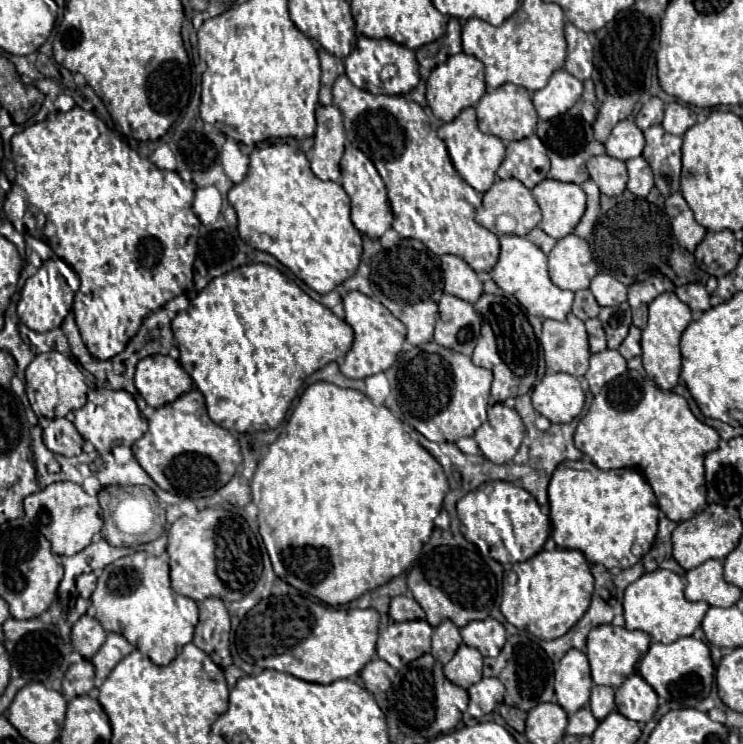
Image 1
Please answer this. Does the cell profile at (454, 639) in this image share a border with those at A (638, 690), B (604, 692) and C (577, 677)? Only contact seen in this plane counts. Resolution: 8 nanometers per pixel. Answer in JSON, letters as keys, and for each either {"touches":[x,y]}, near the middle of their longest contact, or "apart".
{"A":"apart","B":"apart","C":"apart"}

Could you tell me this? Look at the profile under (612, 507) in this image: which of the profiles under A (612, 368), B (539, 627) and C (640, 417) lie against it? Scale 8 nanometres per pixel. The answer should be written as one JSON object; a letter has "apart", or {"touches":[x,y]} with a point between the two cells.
{"A":"apart","B":{"touches":[575,549]},"C":{"touches":[631,469]}}

